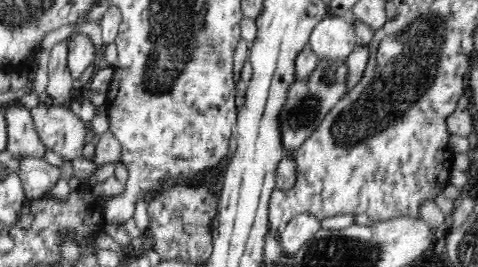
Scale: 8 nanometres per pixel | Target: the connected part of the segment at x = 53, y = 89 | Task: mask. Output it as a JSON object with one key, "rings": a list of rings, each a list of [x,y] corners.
{"rings":[[[68,41],[56,43],[50,49],[47,61],[49,83],[46,91],[39,94],[39,103],[47,106],[61,106],[73,94],[74,79],[67,66]]]}

